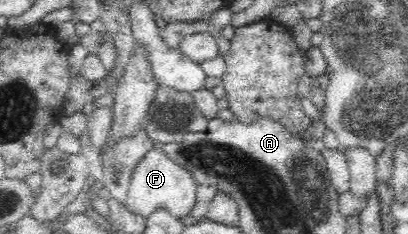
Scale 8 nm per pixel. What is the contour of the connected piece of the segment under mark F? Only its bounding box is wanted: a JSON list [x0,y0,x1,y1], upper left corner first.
[127,143,196,218]

